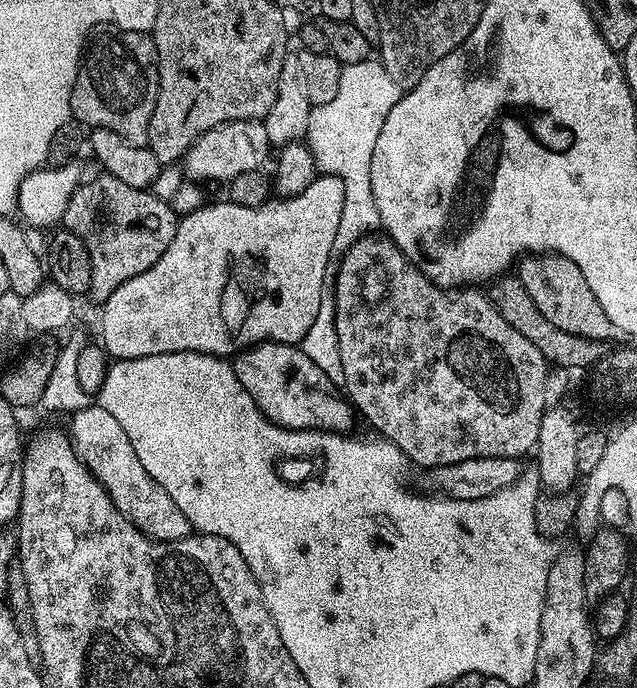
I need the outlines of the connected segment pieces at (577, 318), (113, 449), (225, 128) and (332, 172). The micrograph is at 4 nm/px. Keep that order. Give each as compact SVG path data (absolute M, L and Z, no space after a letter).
M542 252L525 255L519 264L518 275L526 294L530 294L534 306L538 306L544 317L558 326L558 330L566 330L566 334L578 334L578 338L605 342L617 335L614 322L610 322L606 310L602 310L598 298L594 298L590 282L584 277L582 270L578 270L574 262L570 262L570 258L556 252Z
M92 402L89 408L77 407L72 421L66 429L80 460L94 474L94 478L110 494L114 506L138 530L142 530L150 538L174 542L178 538L186 538L193 531L193 526L178 510L174 498L146 474L146 466L138 462L138 454L134 454L134 446L126 438L126 430L122 430L118 418L110 414L110 410Z
M231 120L222 126L206 130L190 146L184 155L182 167L184 175L192 180L221 180L227 182L238 178L238 174L263 169L264 159L268 156L270 145L266 138L266 126L263 120Z
M369 58L344 64L338 95L331 102L315 105L310 114L306 143L317 169L323 175L344 180L342 222L338 222L338 234L334 238L337 253L343 254L351 244L358 242L360 236L375 233L380 228L374 190L370 190L370 158L374 154L374 142L378 142L382 122L386 122L386 114L394 110L401 95L401 85L390 78L379 59Z

